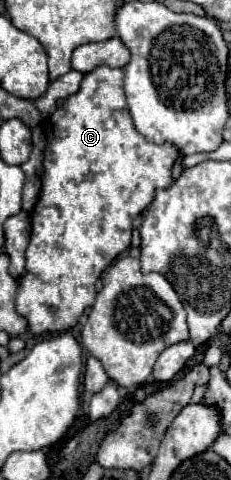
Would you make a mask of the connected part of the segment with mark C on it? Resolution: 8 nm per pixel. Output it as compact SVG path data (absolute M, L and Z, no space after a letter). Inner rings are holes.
M106 65L96 67L94 71L86 73L82 79L80 89L70 95L68 99L64 99L64 105L60 105L48 119L46 119L46 149L44 149L44 173L42 173L42 193L40 199L36 203L36 207L32 209L30 217L32 217L32 237L30 237L30 245L26 249L26 277L20 279L18 283L18 297L16 297L16 311L18 315L22 315L28 321L28 327L34 335L42 335L42 333L64 333L76 327L80 315L84 313L86 307L90 307L94 303L96 297L96 281L100 279L102 271L122 253L130 247L130 237L132 237L132 219L136 215L140 215L152 201L154 191L156 191L156 183L162 183L162 187L172 185L172 167L176 163L176 159L180 157L180 149L172 143L150 143L146 141L146 137L142 133L138 133L138 129L134 127L132 115L128 113L128 105L126 105L126 97L124 97L124 71L122 69L112 69Z

